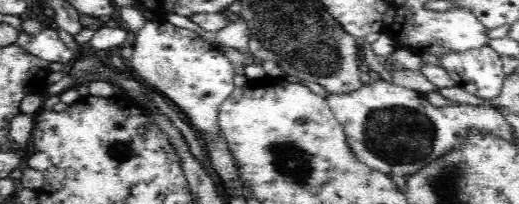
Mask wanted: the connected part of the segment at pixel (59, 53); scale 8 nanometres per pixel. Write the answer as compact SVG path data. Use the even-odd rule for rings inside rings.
M55 26L41 30L35 35L27 34L22 31L17 37L17 44L29 51L32 55L50 63L63 63L66 66L71 64L77 58L76 53L70 50L58 38L58 32Z

